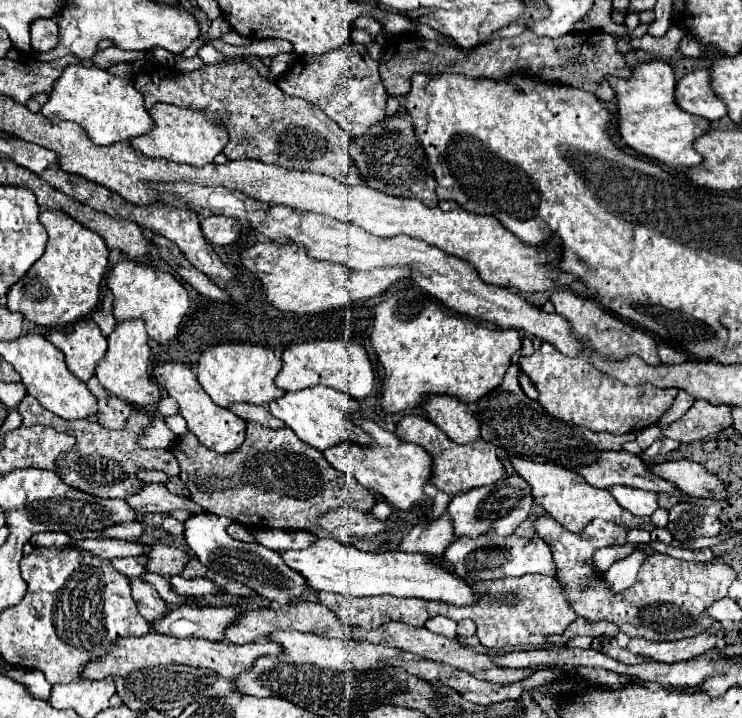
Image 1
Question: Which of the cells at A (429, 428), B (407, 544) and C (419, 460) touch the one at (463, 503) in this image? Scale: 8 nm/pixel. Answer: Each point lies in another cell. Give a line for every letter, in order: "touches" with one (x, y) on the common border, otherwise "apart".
A: touches (478, 487)
B: touches (452, 521)
C: apart

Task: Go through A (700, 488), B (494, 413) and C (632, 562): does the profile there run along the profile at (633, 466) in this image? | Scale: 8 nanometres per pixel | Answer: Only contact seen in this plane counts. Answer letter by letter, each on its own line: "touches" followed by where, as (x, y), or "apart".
A: touches (662, 478)
B: touches (597, 457)
C: apart

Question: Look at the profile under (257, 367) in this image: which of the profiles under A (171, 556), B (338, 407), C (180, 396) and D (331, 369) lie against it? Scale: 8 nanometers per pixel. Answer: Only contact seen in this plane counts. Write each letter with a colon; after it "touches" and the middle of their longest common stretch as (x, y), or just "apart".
A: apart
B: touches (276, 398)
C: touches (206, 392)
D: touches (276, 376)

